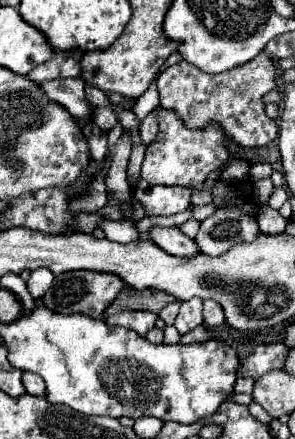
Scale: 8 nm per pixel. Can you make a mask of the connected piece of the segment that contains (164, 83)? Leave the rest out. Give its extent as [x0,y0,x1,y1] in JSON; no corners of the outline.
[155,52,279,148]

